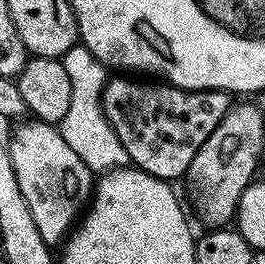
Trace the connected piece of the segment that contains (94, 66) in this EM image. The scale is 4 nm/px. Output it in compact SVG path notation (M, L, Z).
M80 43L72 45L60 60L63 63L63 67L67 67L67 76L71 78L71 107L67 107L67 115L63 115L59 126L63 139L67 139L67 144L71 146L71 151L75 151L75 155L79 155L79 159L83 159L83 163L87 163L87 167L92 169L94 174L104 175L110 169L128 166L130 159L127 151L123 147L123 143L119 143L119 135L115 135L115 131L105 117L105 112L101 106L101 92L105 89L107 80L106 66L97 61L95 55L91 55L91 51L87 51L87 47Z

